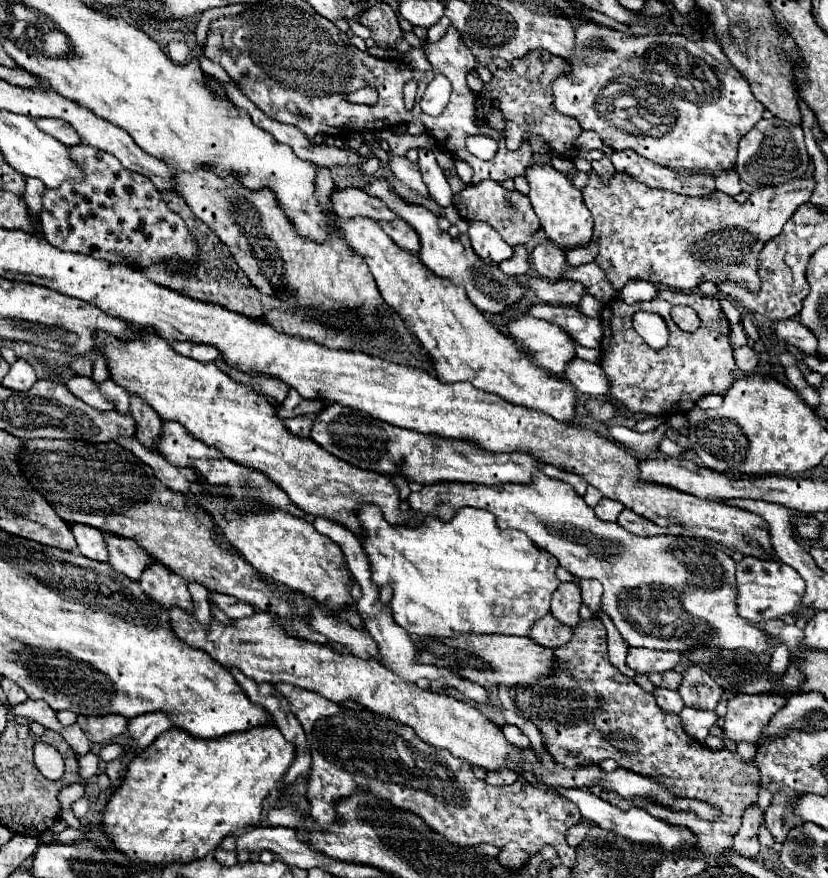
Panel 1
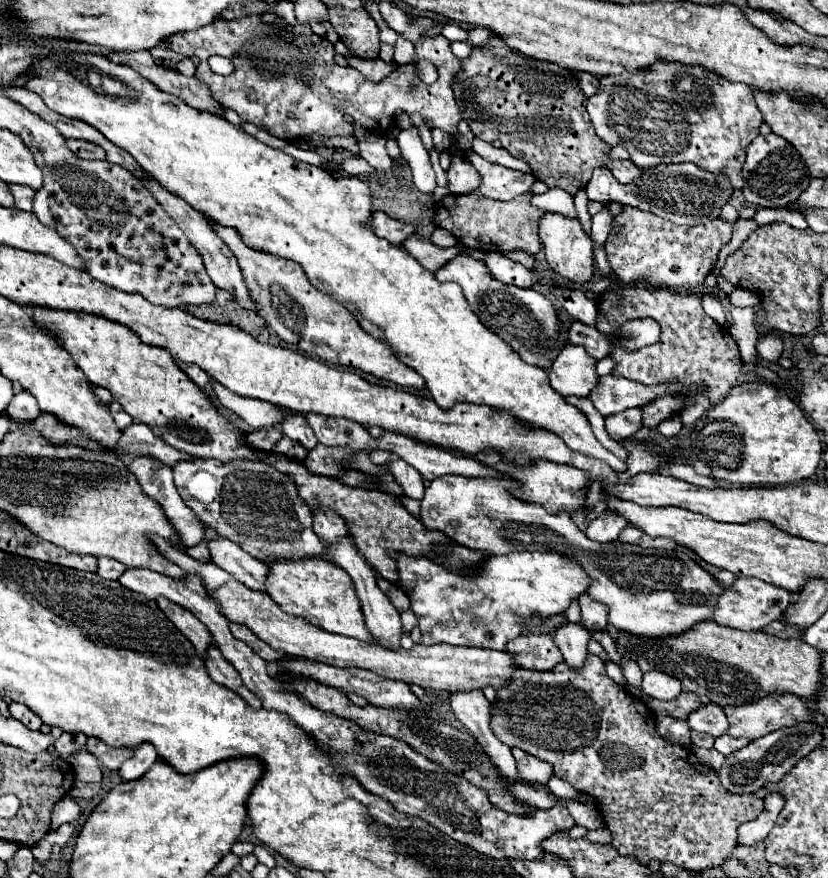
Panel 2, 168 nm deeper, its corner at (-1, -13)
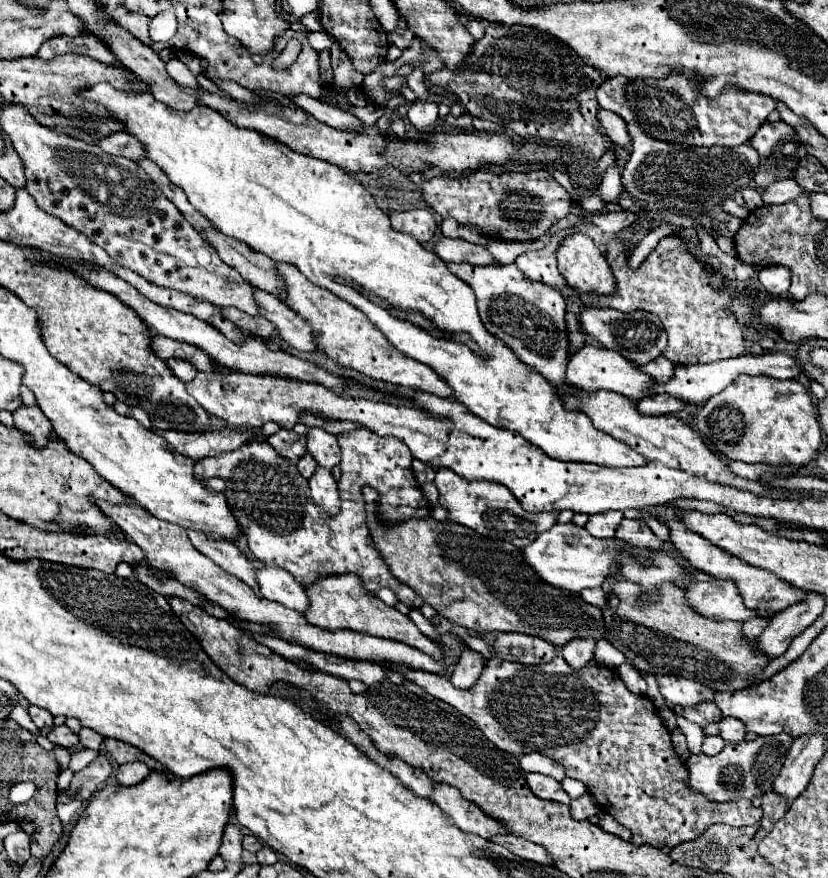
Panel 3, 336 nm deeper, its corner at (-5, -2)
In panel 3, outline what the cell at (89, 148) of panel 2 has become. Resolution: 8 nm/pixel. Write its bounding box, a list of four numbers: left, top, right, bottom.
[97,131,145,161]

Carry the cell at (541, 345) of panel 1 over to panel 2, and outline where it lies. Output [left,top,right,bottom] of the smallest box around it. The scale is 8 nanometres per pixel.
[549,344,599,398]

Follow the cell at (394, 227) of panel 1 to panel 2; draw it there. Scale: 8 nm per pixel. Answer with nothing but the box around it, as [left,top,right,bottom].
[403,234,463,272]

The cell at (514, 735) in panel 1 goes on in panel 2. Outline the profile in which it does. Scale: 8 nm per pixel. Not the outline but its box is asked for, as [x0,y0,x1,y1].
[513,750,553,784]

